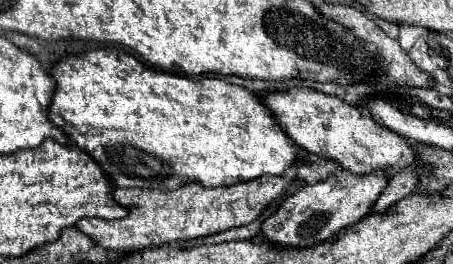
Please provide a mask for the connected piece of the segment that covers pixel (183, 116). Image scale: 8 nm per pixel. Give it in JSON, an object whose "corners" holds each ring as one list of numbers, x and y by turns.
{"corners":[[107,47,107,49,93,49,81,55,67,55,63,59,59,59,53,67,51,67,51,77,55,81,55,91,51,97,51,105,47,111,49,121,63,129,63,133,77,143,81,149,85,149,87,153,91,153,97,163,101,165,101,169,105,169,105,173,111,177,111,181,117,187,155,187,155,189,177,189,179,185,183,185,185,181,197,181,201,185,207,187,217,187,217,185,235,185,241,181,251,181,257,179,265,173,271,175,283,175,285,169,289,165,293,165,295,161,299,161,301,157,297,155,297,147,295,143,289,141,289,137,281,131,281,127,273,121,273,117,269,115,269,111,259,103,257,95,239,87,239,85,231,85,223,79,217,77,205,77,205,79,191,79,191,77,181,77,181,75,173,75,167,71,157,71,151,67,145,67,141,61,137,61,133,55,119,51,115,47]]}

